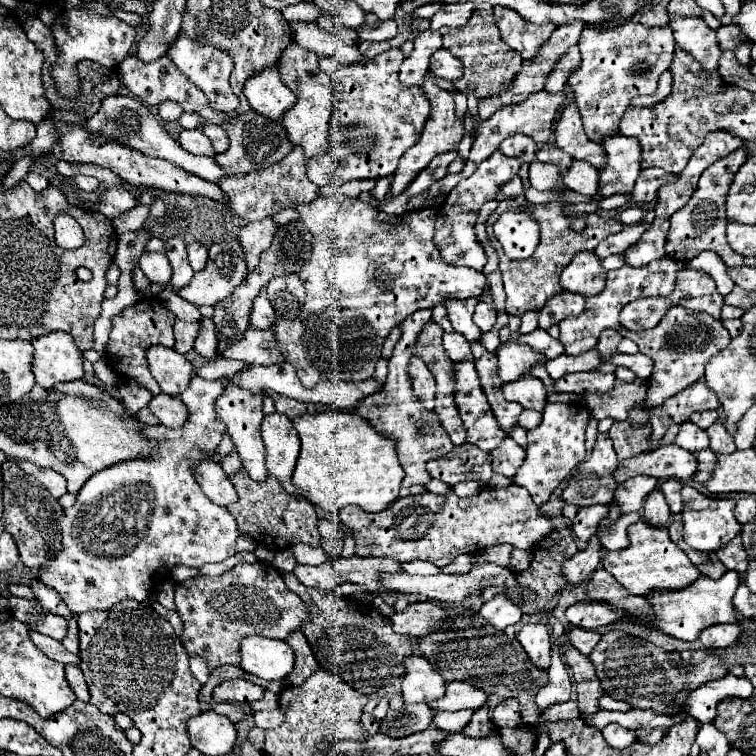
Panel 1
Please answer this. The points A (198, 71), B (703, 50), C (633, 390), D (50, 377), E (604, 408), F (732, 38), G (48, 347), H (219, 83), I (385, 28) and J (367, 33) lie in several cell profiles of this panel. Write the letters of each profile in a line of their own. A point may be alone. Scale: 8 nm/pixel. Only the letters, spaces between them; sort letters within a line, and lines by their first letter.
A H
B
C E
D G
F
I J

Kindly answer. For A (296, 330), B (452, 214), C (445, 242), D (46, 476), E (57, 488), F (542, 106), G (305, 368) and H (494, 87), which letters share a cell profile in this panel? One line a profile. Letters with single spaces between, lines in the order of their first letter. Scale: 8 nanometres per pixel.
A G
B C
D E
F
H

